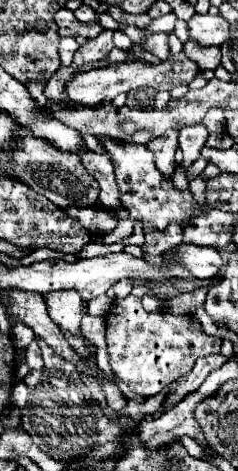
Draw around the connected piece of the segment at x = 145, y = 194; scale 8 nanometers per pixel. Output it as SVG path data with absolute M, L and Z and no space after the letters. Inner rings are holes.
M98 134L96 138L100 140L102 148L106 148L106 152L112 158L114 172L116 172L116 182L118 182L118 188L120 188L120 202L122 202L124 208L130 210L130 216L132 216L131 230L113 230L111 233L100 236L99 242L112 244L127 238L133 232L135 220L152 222L158 230L166 230L170 224L178 224L178 226L184 228L194 216L202 214L202 204L198 204L194 200L190 190L178 190L174 186L172 178L164 176L156 168L154 154L146 146L132 144L132 142L120 142L120 140L114 140L114 138L104 136L104 134Z

